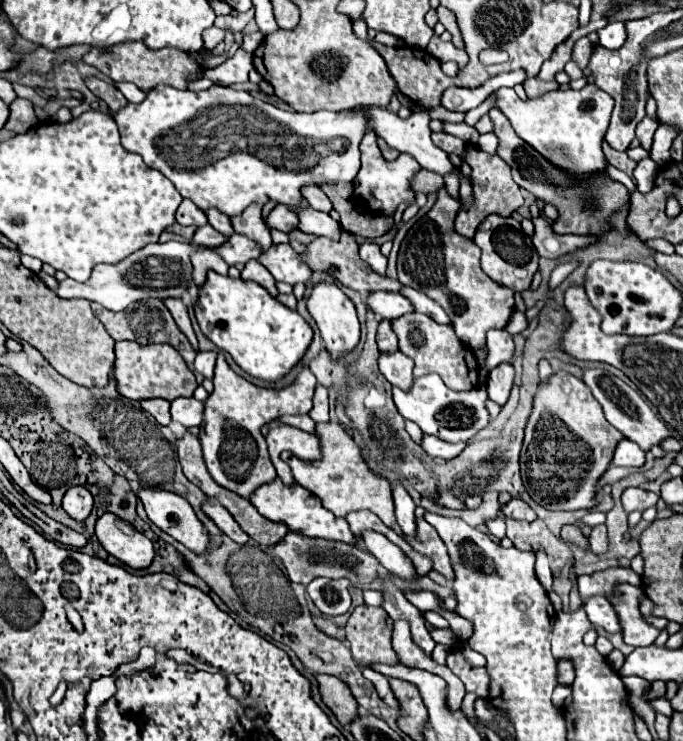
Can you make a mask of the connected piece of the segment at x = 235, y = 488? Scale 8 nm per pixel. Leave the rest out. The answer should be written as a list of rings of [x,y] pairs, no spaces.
[[[219,354],[213,384],[215,390],[205,402],[205,422],[199,434],[205,464],[211,478],[219,486],[249,498],[257,486],[277,476],[269,460],[265,438],[261,436],[261,426],[283,414],[307,414],[311,410],[311,398],[315,392],[315,376],[309,368],[303,368],[291,386],[281,390],[261,388],[235,374],[225,362],[225,356]]]

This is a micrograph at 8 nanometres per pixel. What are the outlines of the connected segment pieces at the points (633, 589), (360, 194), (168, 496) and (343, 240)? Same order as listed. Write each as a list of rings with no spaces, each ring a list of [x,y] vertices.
[[[617,584],[611,596],[607,598],[617,612],[619,624],[621,624],[621,634],[623,642],[639,648],[639,646],[651,646],[653,640],[657,638],[659,630],[645,624],[639,612],[639,600],[643,596],[643,590],[639,586],[631,584]]]
[[[363,140],[361,142],[361,170],[357,178],[353,180],[357,204],[365,206],[369,212],[393,214],[403,200],[415,202],[415,194],[409,190],[409,182],[419,168],[421,166],[415,162],[415,158],[405,153],[399,154],[399,158],[393,162],[385,162],[377,148],[377,140]]]
[[[141,488],[137,496],[155,526],[159,526],[189,550],[205,552],[209,544],[207,534],[203,532],[201,522],[185,498],[159,488]]]
[[[344,228],[341,230],[339,240],[331,240],[331,238],[315,238],[309,246],[309,252],[303,256],[303,260],[313,268],[313,270],[323,270],[327,274],[331,274],[333,278],[337,278],[343,286],[353,288],[357,292],[377,292],[377,290],[387,290],[387,292],[399,292],[403,288],[403,284],[398,280],[394,280],[385,276],[375,274],[367,262],[359,256],[359,244],[355,242],[355,238]]]

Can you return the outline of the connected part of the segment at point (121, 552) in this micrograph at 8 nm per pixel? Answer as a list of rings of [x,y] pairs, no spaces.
[[[103,514],[97,520],[95,534],[101,542],[101,546],[115,556],[119,562],[127,564],[133,570],[143,570],[149,568],[155,556],[153,544],[147,536],[141,532],[135,532],[133,536],[127,536],[119,530],[117,526],[117,516],[115,514]]]

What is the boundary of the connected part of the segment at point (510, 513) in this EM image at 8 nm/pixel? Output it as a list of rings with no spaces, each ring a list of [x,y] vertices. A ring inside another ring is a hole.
[[[511,498],[507,504],[503,504],[503,514],[507,518],[515,518],[515,520],[527,520],[533,522],[537,518],[537,514],[519,498]]]

